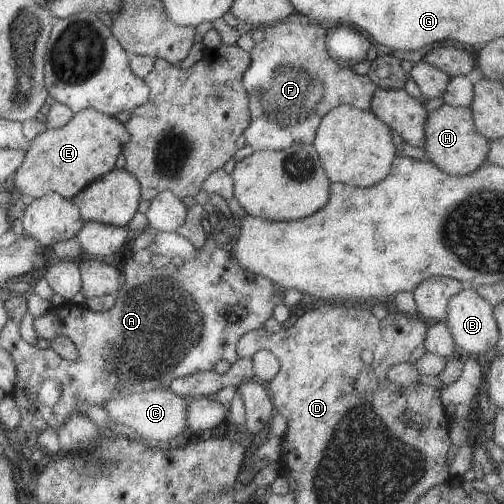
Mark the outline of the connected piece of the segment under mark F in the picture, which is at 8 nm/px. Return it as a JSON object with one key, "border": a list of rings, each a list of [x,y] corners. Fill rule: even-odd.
{"border":[[[293,17],[271,24],[263,30],[264,37],[256,42],[250,54],[249,66],[241,81],[248,96],[250,123],[243,130],[246,144],[254,151],[277,151],[293,143],[312,144],[316,128],[322,116],[339,105],[351,105],[361,110],[370,110],[369,101],[376,89],[367,75],[358,75],[352,69],[339,66],[326,52],[326,25],[310,24]]]}

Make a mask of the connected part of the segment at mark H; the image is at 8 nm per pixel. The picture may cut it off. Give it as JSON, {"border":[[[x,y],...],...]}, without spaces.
{"border":[[[443,103],[430,110],[424,122],[423,150],[431,154],[430,162],[449,176],[472,173],[485,163],[488,140],[476,131],[469,107],[454,107]]]}

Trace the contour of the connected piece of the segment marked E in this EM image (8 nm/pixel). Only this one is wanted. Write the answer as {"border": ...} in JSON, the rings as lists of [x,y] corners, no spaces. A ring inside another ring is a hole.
{"border":[[[83,109],[72,114],[69,122],[63,126],[47,129],[30,140],[25,151],[21,166],[14,173],[13,184],[23,195],[32,199],[39,198],[45,193],[54,192],[63,198],[71,199],[96,178],[104,176],[113,169],[117,155],[129,140],[125,127],[115,117],[103,114],[93,109]]]}

